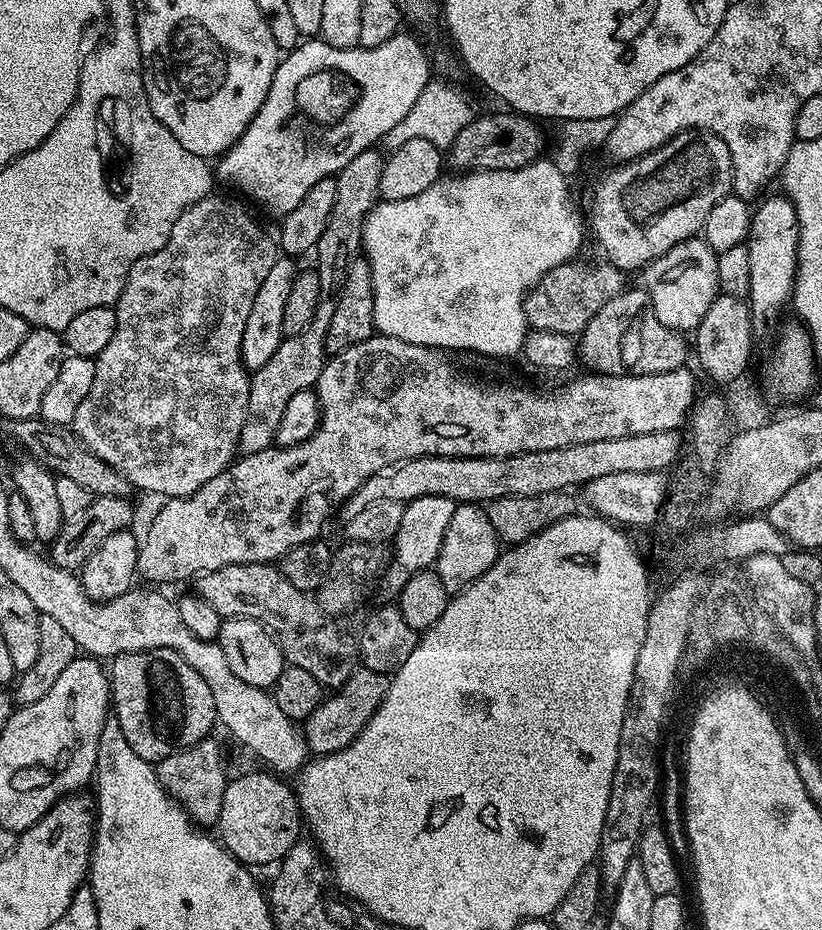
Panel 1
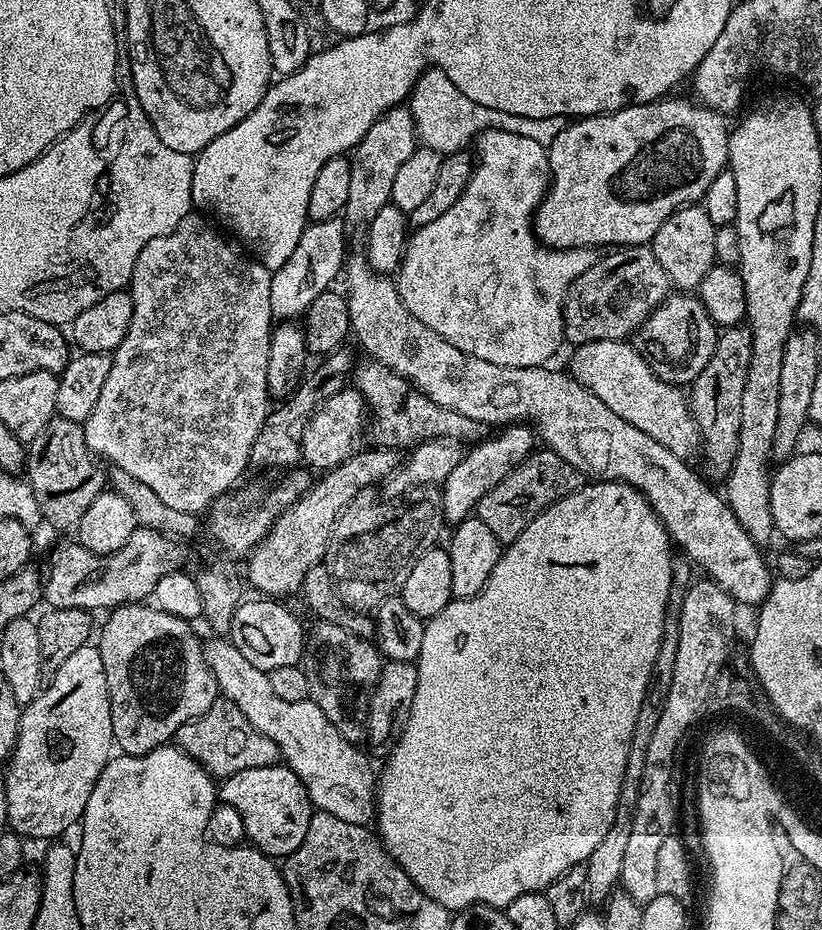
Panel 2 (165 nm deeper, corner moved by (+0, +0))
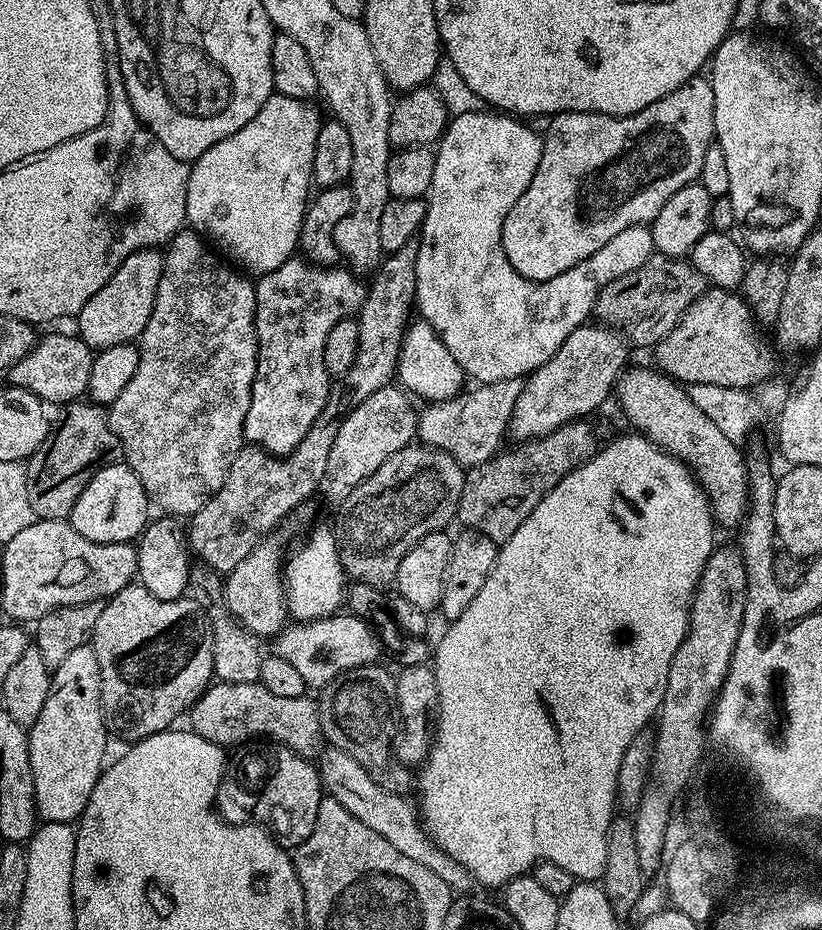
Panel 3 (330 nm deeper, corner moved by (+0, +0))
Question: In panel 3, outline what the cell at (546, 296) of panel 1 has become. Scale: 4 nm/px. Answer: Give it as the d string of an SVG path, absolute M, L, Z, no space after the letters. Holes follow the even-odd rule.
M656 252L642 267L606 285L599 292L593 313L603 325L620 332L634 346L652 348L674 328L686 309L707 288L707 280L689 261Z

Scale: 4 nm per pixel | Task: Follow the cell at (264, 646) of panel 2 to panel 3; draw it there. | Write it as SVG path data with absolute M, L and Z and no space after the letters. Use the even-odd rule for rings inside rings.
M337 614L321 620L292 622L274 637L275 655L286 658L298 670L302 682L313 690L325 688L332 679L350 668L362 668L377 663L382 656L380 640L361 616Z

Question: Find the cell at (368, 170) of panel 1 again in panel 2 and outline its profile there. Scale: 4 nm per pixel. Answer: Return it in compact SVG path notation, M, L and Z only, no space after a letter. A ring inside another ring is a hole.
M411 107L386 109L374 122L374 126L366 130L366 134L350 153L350 194L342 213L342 219L349 229L363 229L370 222L370 218L374 218L374 214L378 214L378 210L382 210L382 206L391 201L394 177L402 162L406 162L406 158L410 158L410 154L414 154L417 147Z

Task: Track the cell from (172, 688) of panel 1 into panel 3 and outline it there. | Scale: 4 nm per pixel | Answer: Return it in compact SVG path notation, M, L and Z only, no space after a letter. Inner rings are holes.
M139 582L130 583L105 603L90 643L98 658L104 723L127 742L169 731L214 680L212 621L195 598L154 598Z

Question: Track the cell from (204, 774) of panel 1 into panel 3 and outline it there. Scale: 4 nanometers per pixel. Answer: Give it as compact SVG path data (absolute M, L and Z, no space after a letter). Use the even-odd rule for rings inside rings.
M259 682L213 683L205 688L190 709L191 731L221 746L240 744L251 736L269 736L277 745L294 750L294 754L316 758L322 752L320 709L317 701L305 694L298 698L282 698L270 694Z

